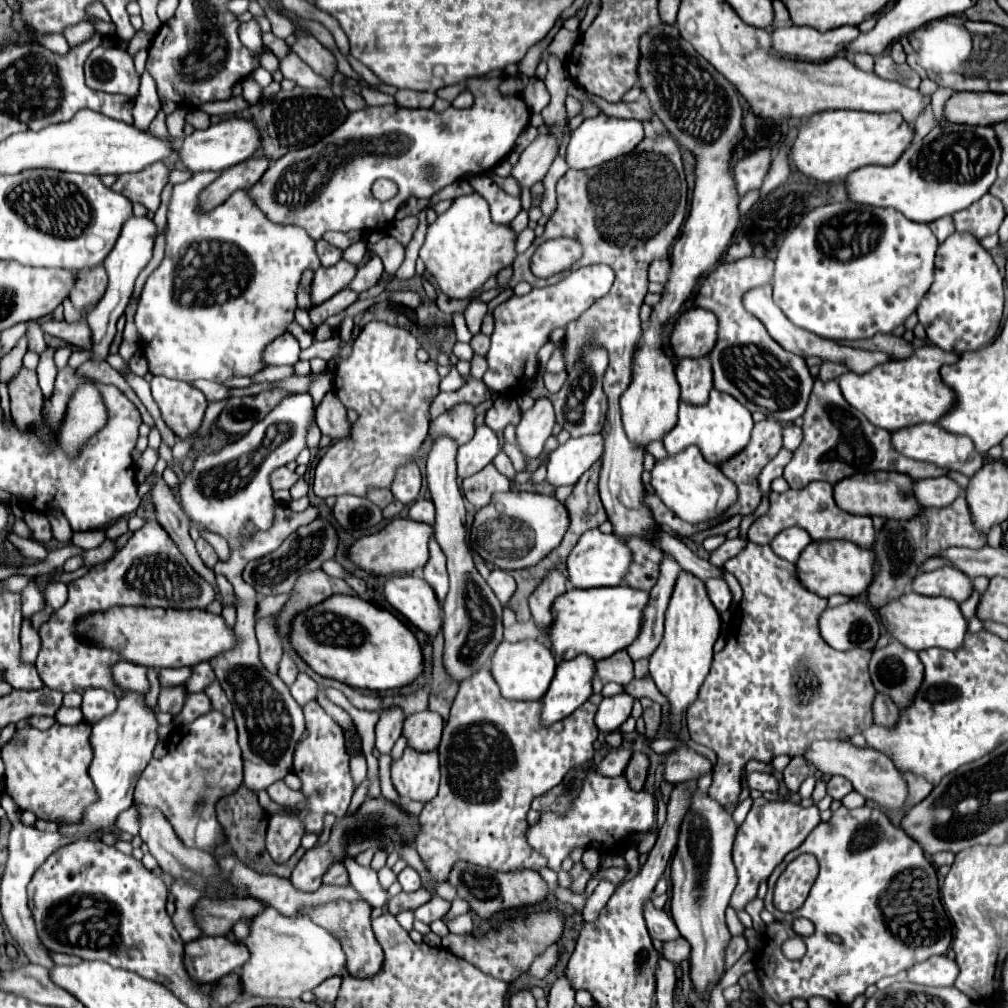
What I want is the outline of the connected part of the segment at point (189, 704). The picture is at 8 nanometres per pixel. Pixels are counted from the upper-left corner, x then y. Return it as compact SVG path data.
M200 692L200 694L190 694L188 700L186 700L186 704L184 704L184 708L182 708L182 712L174 718L174 722L176 722L176 724L190 724L190 722L194 722L198 716L202 716L202 714L206 714L206 712L210 712L210 710L212 710L210 698L208 698L204 692Z

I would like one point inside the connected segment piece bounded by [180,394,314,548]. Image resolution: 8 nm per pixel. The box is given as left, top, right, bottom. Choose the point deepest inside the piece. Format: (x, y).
(230, 494)

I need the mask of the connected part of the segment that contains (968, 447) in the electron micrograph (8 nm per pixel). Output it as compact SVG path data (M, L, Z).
M920 424L920 426L910 426L904 430L892 432L892 444L906 458L930 462L930 464L936 464L938 468L962 472L968 478L972 478L984 464L982 454L978 454L974 450L974 444L970 444L970 440L966 436L954 436L954 434L946 432L944 428L940 428L938 424Z

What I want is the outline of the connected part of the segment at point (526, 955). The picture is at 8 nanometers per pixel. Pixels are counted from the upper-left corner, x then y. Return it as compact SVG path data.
M558 910L536 912L536 914L530 914L528 918L518 918L510 924L504 924L500 930L494 930L484 938L448 934L442 938L442 946L454 952L456 956L462 956L464 960L470 960L474 966L482 968L482 972L486 974L504 982L514 982L532 964L534 954L542 954L546 946L560 940L562 928L564 928L564 922Z

